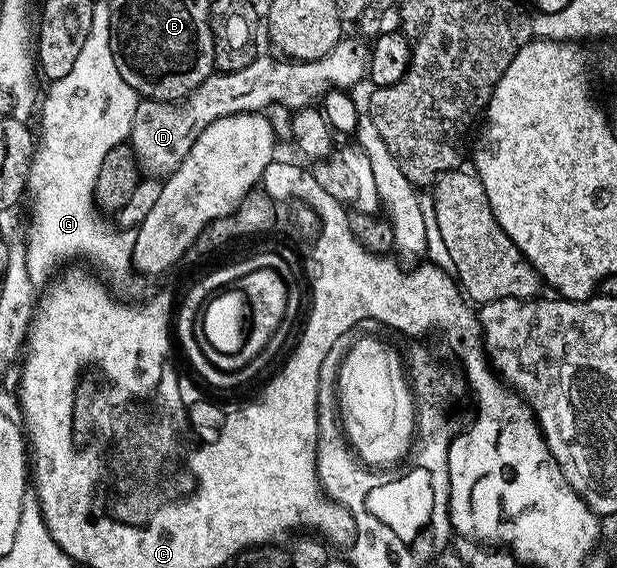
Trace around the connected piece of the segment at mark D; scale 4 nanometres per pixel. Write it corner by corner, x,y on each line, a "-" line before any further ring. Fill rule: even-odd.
342,37
331,53
317,61
277,60
260,55
245,68
214,72
180,103
140,99
132,117
129,137
129,146
136,156
138,169
151,178
172,174
186,158
203,129
223,116
260,113
272,104
284,104
292,110
301,109
314,105
319,96
328,95
332,90
345,92
353,88
349,86
366,77
370,52
364,41
353,38

